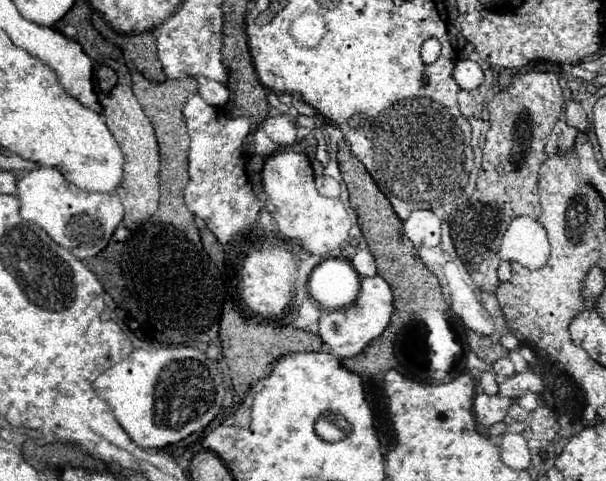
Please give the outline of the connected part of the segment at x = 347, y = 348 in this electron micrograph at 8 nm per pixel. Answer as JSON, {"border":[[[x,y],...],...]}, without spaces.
{"border":[[[374,275],[370,279],[362,279],[362,287],[360,287],[360,293],[354,303],[350,303],[344,309],[326,311],[320,317],[318,333],[324,339],[324,343],[330,347],[332,355],[336,355],[338,359],[344,359],[344,357],[352,357],[354,353],[360,353],[374,337],[378,337],[390,323],[390,315],[392,315],[390,287],[380,275]]]}

